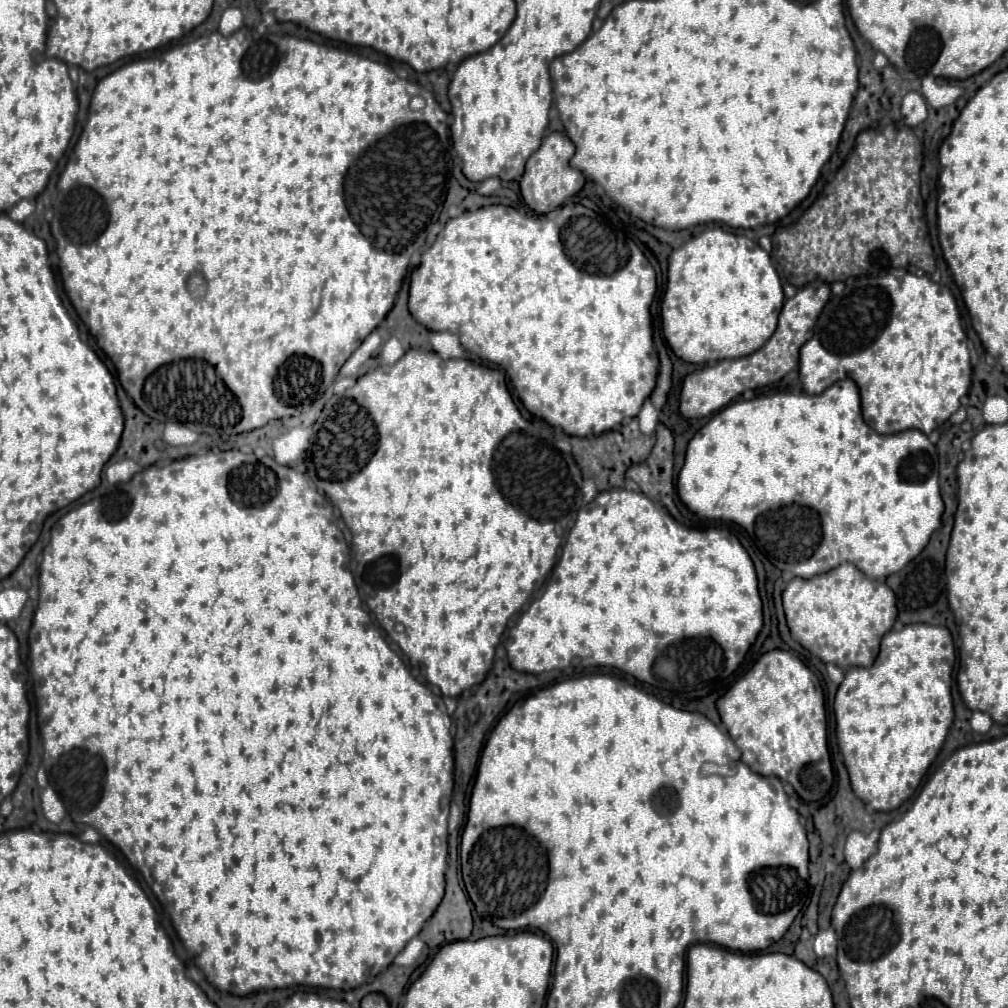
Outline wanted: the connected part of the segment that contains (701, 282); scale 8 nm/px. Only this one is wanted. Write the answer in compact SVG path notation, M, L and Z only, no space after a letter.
M711 228L691 238L669 256L667 290L661 304L663 332L673 352L691 364L709 364L727 358L743 358L759 350L775 332L785 296L779 274L769 254L747 236L737 236L721 228Z

